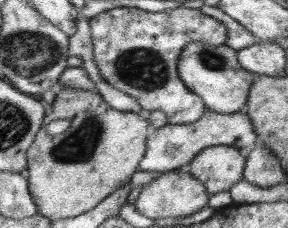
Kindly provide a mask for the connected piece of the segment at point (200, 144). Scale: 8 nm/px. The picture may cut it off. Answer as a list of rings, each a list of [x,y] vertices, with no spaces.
[[[205,107],[201,117],[193,123],[165,124],[158,129],[152,129],[146,139],[146,150],[138,169],[161,174],[191,163],[191,160],[195,159],[207,146],[227,145],[246,153],[256,144],[258,144],[257,134],[254,132],[250,117],[244,110],[235,113],[217,113]]]

